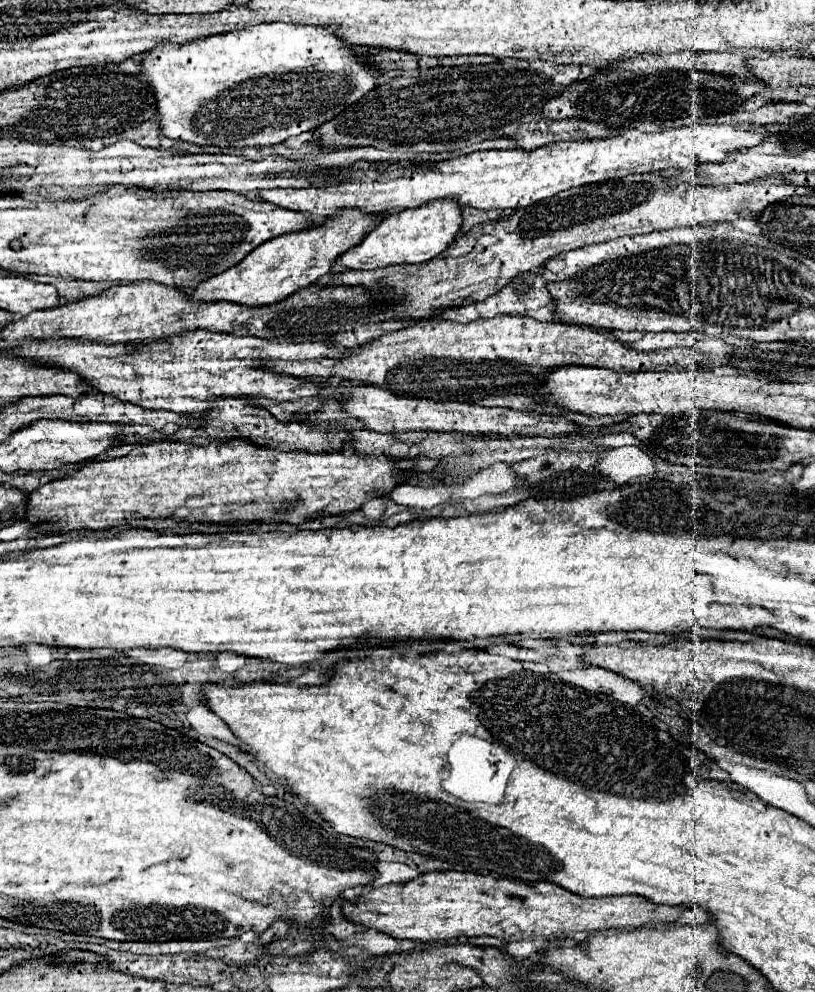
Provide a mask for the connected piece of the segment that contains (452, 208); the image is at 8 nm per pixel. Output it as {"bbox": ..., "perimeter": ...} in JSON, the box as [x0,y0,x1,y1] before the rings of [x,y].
{"bbox":[337,199,461,269],"perimeter":[[[453,199],[427,203],[427,207],[415,207],[401,213],[391,213],[379,223],[355,249],[337,257],[337,263],[345,269],[377,269],[401,263],[423,263],[447,249],[461,227],[461,207]]]}

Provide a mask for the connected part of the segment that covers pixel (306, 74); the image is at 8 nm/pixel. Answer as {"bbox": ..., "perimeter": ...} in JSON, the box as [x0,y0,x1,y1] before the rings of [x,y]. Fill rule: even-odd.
{"bbox":[141,23,377,147],"perimeter":[[[287,23],[255,25],[249,29],[241,29],[241,31],[231,31],[227,35],[209,35],[207,39],[195,39],[185,45],[161,43],[159,47],[153,47],[151,51],[141,55],[141,73],[147,77],[149,85],[153,87],[161,135],[165,135],[169,139],[181,139],[181,141],[187,141],[193,145],[215,145],[215,147],[249,147],[249,145],[265,147],[265,145],[283,143],[285,139],[295,137],[303,131],[313,131],[315,127],[319,127],[319,123],[327,123],[327,119],[333,119],[335,115],[339,115],[339,111],[343,111],[351,103],[359,101],[367,91],[371,91],[375,87],[375,81],[377,81],[377,77],[369,71],[369,65],[363,65],[361,61],[357,61],[355,51],[351,47],[347,47],[347,43],[343,39],[339,39],[335,35],[335,27],[321,29],[321,27],[313,27],[313,25],[287,25]]]}

